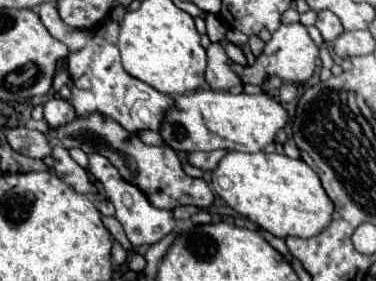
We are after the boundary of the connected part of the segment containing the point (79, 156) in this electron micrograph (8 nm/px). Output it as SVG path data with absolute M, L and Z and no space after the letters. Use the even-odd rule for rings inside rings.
M78 148L71 149L69 152L70 152L71 157L86 170L90 181L95 183L96 179L90 173L89 168L88 168L88 155L84 153L84 151Z

